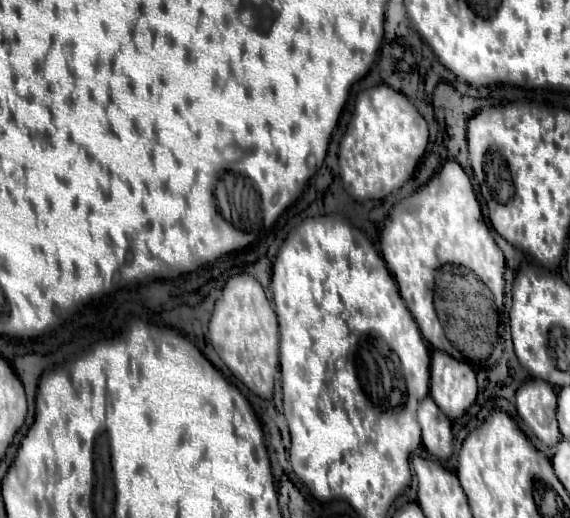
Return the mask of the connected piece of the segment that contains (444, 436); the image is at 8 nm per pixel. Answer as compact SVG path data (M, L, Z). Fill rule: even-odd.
M430 396L418 408L418 422L422 426L424 448L438 460L448 460L452 456L452 426Z

